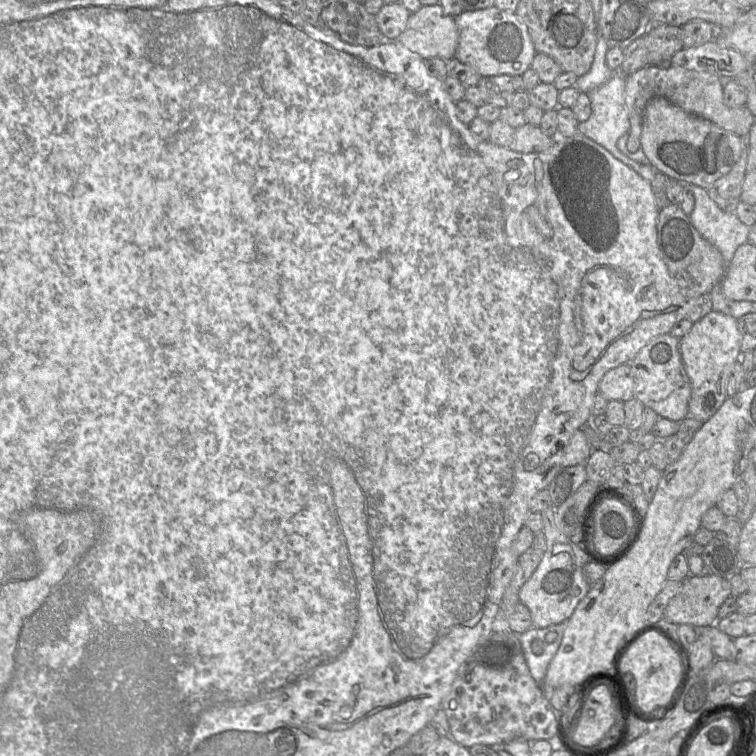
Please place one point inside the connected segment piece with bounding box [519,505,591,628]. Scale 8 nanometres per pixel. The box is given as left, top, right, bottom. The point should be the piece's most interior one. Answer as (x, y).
(553, 591)

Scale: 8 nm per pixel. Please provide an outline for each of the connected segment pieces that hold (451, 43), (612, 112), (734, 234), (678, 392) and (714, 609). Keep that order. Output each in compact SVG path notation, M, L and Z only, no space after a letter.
M438 3L411 13L406 29L394 41L422 59L450 60L455 57L458 40L455 17L446 14Z
M616 72L606 83L587 92L591 102L591 115L586 121L579 123L578 131L606 148L615 158L632 168L642 178L651 182L658 171L649 164L641 164L628 158L617 147L619 137L630 129L629 115L625 103L625 76Z
M677 181L683 188L689 188L694 195L695 205L690 213L689 220L698 233L715 246L721 253L723 260L729 264L739 246L748 242L749 228L743 224L737 217L736 213L728 213L722 211L717 204L709 197L706 189L699 186L689 184L685 181Z
M663 334L648 342L628 363L632 368L634 379L634 397L641 401L644 407L653 409L659 417L681 422L688 417L688 405L691 397L691 383L685 371L680 353L680 339L671 334Z
M714 574L690 575L668 603L663 617L677 625L715 625L717 620L721 620L718 611L729 596L731 588L727 578Z

